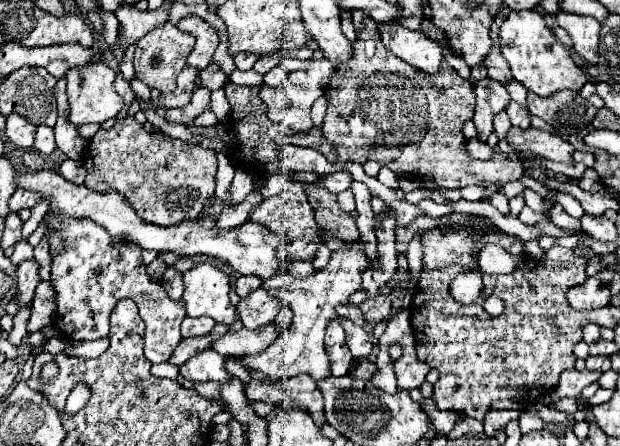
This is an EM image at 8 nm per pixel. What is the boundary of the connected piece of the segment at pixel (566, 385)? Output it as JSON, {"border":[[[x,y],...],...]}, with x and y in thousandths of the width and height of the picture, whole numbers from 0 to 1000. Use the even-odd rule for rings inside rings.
{"border":[[[921,827],[921,832],[911,832],[902,850],[902,863],[898,872],[885,886],[885,899],[879,899],[879,908],[892,904],[892,899],[902,899],[908,890],[934,890],[940,868],[960,859],[966,850],[966,832],[950,832],[950,827],[940,827],[940,832],[931,832],[931,827]]]}

